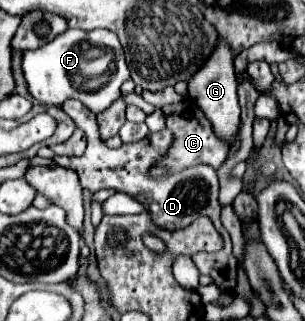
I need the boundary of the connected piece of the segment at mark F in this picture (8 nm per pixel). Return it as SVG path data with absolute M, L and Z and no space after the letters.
M69 28L47 46L27 50L23 54L23 72L37 102L61 106L67 98L77 98L95 114L107 110L121 96L121 84L129 80L123 48L109 30Z

